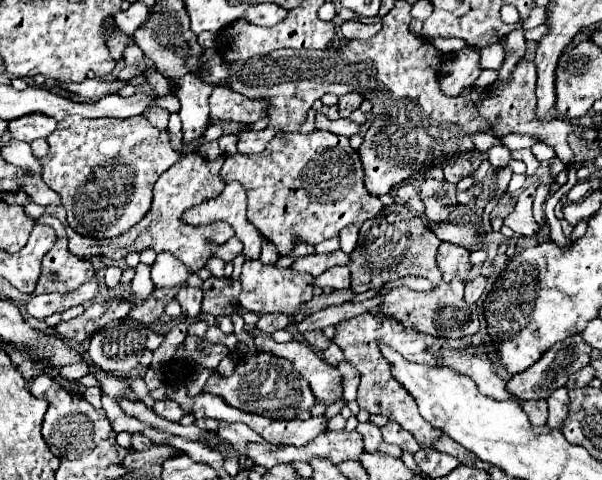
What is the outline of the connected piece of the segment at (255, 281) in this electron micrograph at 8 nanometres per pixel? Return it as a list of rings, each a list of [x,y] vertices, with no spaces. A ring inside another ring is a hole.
[[[245,261],[241,273],[239,305],[253,313],[287,313],[293,315],[301,305],[313,299],[313,275],[297,273],[281,267],[267,267],[261,261]]]

